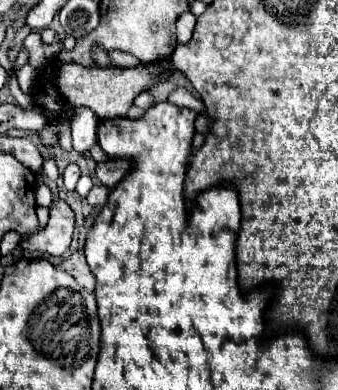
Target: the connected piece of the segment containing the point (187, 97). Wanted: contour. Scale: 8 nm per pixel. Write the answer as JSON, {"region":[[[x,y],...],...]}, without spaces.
{"region":[[[185,88],[173,90],[173,92],[169,94],[167,102],[169,102],[169,104],[175,104],[175,106],[178,107],[193,108],[193,110],[197,110],[197,112],[203,112],[203,102],[197,100],[197,98],[195,98],[189,90],[185,90]]]}

